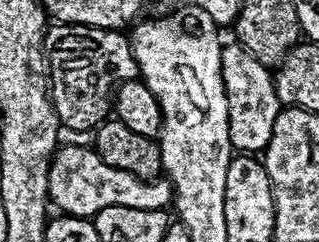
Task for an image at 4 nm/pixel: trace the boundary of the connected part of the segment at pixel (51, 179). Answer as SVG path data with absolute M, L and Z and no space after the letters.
M65 143L57 147L48 162L48 198L53 205L60 207L61 213L69 216L82 216L91 218L97 216L106 206L134 206L138 210L154 210L155 208L167 209L173 203L172 186L167 179L143 180L132 174L126 174L126 170L118 170L114 166L106 166L95 147L82 144Z

